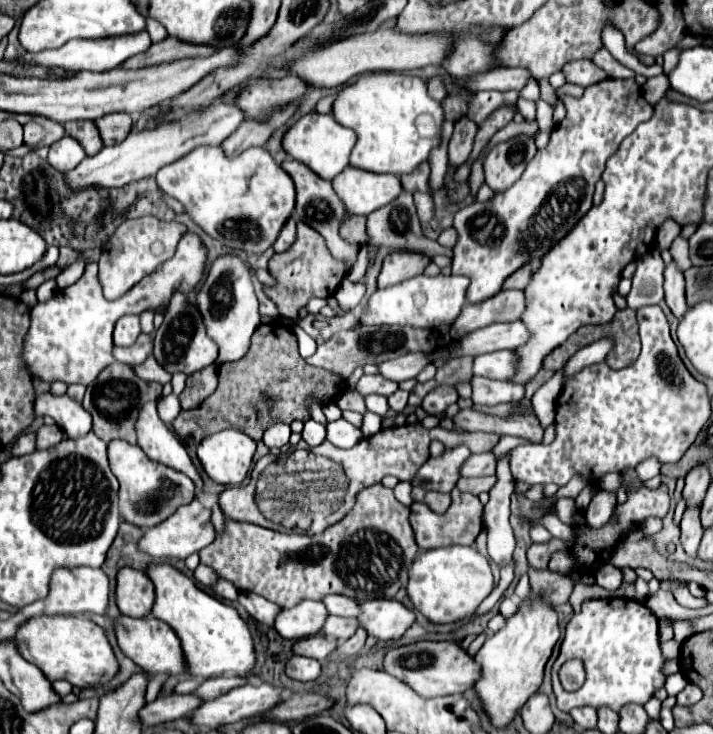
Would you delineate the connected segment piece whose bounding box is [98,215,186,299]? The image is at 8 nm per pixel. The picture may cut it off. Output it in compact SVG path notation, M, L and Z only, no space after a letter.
M140 217L140 219L126 219L110 237L110 241L104 245L100 255L100 285L106 299L118 299L126 291L130 291L136 283L140 283L144 277L152 275L158 265L168 261L176 253L176 245L180 237L186 233L186 227L176 221L160 221L156 217Z

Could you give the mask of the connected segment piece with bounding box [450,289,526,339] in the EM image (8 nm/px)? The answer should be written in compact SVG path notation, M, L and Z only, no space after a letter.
M516 289L500 291L482 303L466 303L462 315L456 319L454 327L450 329L450 335L458 339L490 323L516 321L520 319L524 309L526 309L526 295L522 291Z

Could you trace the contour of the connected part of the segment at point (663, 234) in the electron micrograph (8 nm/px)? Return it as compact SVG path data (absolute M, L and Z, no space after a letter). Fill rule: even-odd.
M666 220L658 229L655 238L655 247L662 252L662 250L668 249L672 241L680 234L681 226L679 226L674 220Z

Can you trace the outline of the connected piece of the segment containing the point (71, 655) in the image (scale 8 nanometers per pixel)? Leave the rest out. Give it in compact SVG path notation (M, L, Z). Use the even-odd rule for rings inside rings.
M74 615L74 617L54 617L54 619L30 619L24 627L18 627L16 635L18 651L24 659L40 667L48 681L66 679L74 687L86 689L94 685L104 685L116 677L120 663L108 643L108 637L100 625L94 621Z

